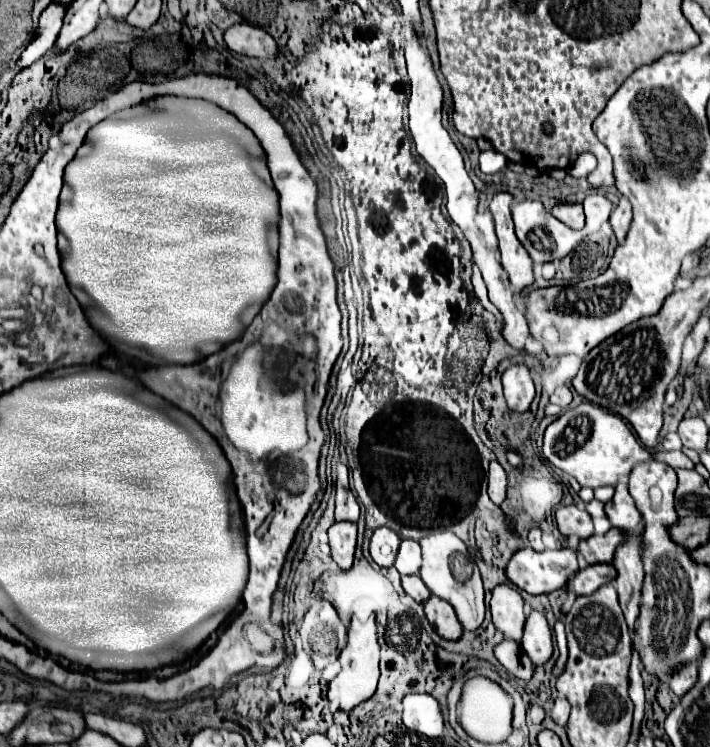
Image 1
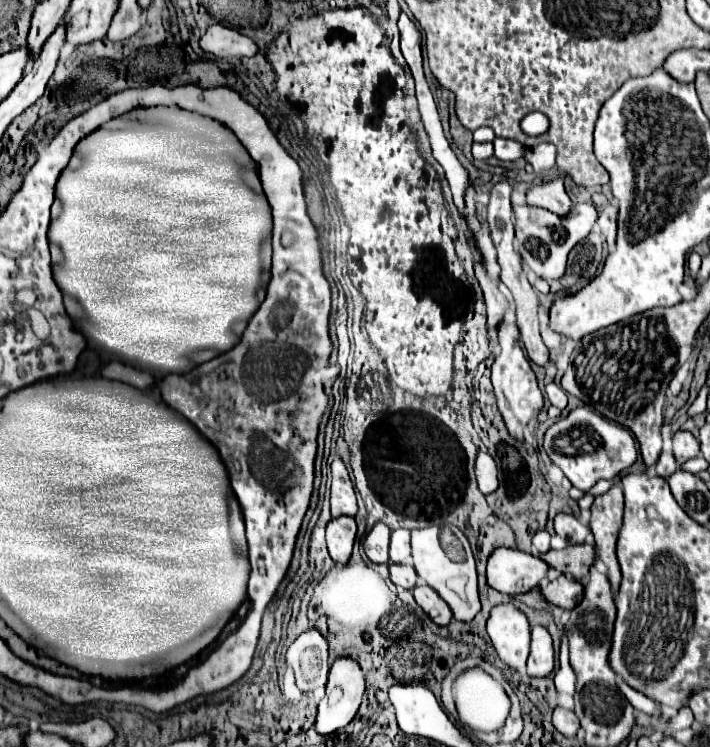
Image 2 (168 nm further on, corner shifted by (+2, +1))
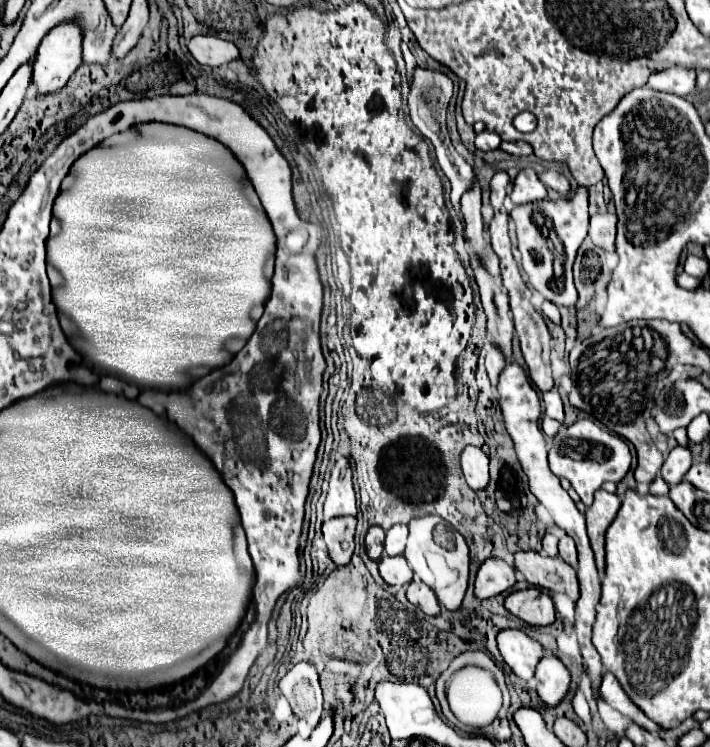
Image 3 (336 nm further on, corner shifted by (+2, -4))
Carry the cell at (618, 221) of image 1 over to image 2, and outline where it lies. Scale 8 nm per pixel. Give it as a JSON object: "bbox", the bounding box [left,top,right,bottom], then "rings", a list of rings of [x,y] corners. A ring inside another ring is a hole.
{"bbox":[598,204,618,246],"rings":[[[608,204],[598,216],[598,226],[602,228],[602,234],[606,236],[606,242],[610,246],[616,242],[616,216],[618,216],[618,208],[614,208],[612,204]]]}

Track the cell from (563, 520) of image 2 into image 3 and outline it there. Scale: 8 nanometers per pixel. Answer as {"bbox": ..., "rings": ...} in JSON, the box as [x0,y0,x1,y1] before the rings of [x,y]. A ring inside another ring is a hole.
{"bbox":[558,533,578,567],"rings":[[[566,533],[560,537],[558,541],[558,551],[560,551],[560,557],[570,563],[572,567],[578,567],[578,559],[576,559],[576,545],[572,541],[572,537],[568,537]]]}

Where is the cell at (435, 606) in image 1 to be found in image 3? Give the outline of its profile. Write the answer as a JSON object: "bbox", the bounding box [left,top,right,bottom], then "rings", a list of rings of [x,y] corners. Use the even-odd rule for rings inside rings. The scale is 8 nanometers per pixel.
{"bbox":[406,579,440,617],"rings":[[[414,579],[414,581],[408,585],[406,597],[408,597],[408,601],[410,601],[412,605],[416,605],[418,609],[422,609],[426,615],[430,615],[430,617],[438,617],[438,615],[440,615],[440,603],[438,603],[434,591],[432,591],[428,585],[424,585],[422,581]]]}

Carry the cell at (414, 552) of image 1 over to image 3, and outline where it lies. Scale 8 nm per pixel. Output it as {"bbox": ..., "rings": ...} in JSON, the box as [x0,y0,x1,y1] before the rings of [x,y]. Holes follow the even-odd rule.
{"bbox":[386,525,408,555],"rings":[[[394,525],[392,529],[386,531],[386,555],[402,555],[404,553],[404,545],[406,545],[406,537],[408,537],[408,527],[406,525]]]}

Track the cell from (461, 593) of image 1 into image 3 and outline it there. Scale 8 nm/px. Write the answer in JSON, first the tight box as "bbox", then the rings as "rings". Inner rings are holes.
{"bbox":[404,515,470,611],"rings":[[[436,515],[412,519],[408,523],[408,529],[410,529],[410,535],[408,535],[408,543],[404,549],[404,557],[406,557],[408,565],[412,567],[414,575],[436,593],[436,597],[444,609],[458,611],[464,601],[466,589],[468,589],[468,567],[470,567],[468,545],[464,541],[464,537],[460,533],[456,533],[456,549],[454,549],[455,536],[452,526],[447,525],[446,521]]]}

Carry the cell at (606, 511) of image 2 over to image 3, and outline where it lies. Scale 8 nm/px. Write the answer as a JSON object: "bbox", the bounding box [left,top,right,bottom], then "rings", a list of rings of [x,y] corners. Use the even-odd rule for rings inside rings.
{"bbox":[586,489,622,577],"rings":[[[598,489],[594,495],[594,503],[586,509],[586,529],[588,529],[592,551],[596,555],[600,577],[604,577],[604,541],[606,541],[604,533],[608,525],[614,521],[620,505],[622,501],[618,495]]]}

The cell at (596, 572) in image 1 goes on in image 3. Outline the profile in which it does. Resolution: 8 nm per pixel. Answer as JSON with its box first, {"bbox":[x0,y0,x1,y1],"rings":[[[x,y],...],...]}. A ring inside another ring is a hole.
{"bbox":[506,589,554,625],"rings":[[[540,589],[514,591],[506,597],[506,609],[530,625],[550,625],[554,623],[554,603],[552,597]]]}

